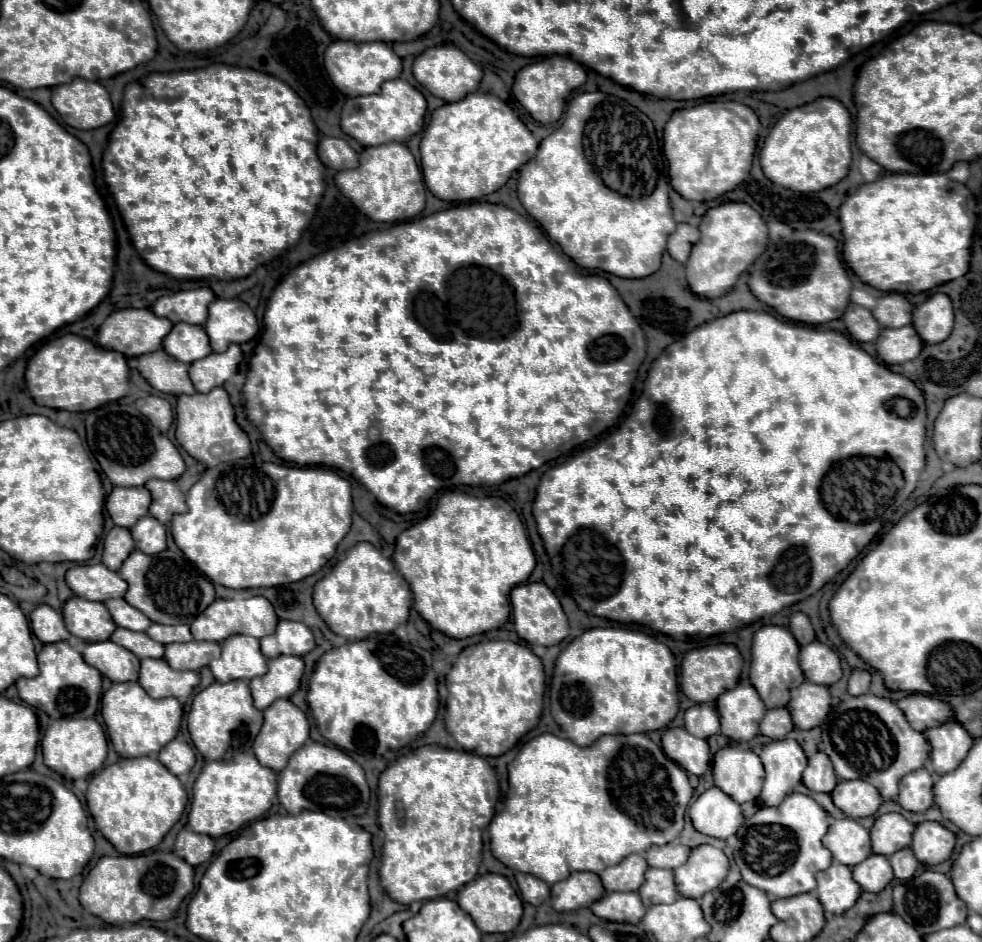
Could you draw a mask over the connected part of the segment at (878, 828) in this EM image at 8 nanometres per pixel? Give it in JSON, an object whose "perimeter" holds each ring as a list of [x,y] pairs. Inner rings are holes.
{"perimeter":[[[882,814],[876,818],[870,836],[874,854],[892,856],[896,850],[912,844],[914,824],[910,824],[902,814]]]}

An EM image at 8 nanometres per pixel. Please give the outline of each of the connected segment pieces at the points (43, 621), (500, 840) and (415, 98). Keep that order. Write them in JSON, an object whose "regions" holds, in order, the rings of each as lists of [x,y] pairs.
{"regions":[[[[40,604],[34,608],[34,612],[30,614],[30,626],[32,626],[32,632],[36,634],[36,638],[44,644],[52,644],[52,642],[70,638],[68,630],[64,626],[62,614],[58,610],[50,608],[48,604]]],[[[540,734],[540,736],[532,738],[530,742],[526,742],[522,746],[522,750],[518,752],[518,756],[508,764],[508,782],[510,782],[510,790],[508,790],[508,796],[504,800],[504,806],[492,818],[492,822],[488,826],[492,854],[502,864],[506,864],[508,868],[520,870],[520,872],[526,872],[526,874],[532,874],[532,876],[538,876],[540,880],[544,880],[548,884],[556,884],[556,882],[568,878],[570,872],[576,872],[576,870],[588,870],[588,872],[596,872],[598,874],[598,870],[604,870],[608,866],[616,866],[616,862],[620,862],[628,854],[644,854],[654,844],[662,846],[662,844],[668,844],[668,842],[676,840],[680,836],[682,828],[684,828],[684,812],[686,812],[686,806],[688,806],[688,802],[690,802],[690,798],[694,794],[694,790],[692,790],[692,786],[688,782],[686,772],[676,762],[672,762],[662,752],[662,748],[656,746],[646,734],[602,736],[602,738],[598,738],[588,748],[580,748],[574,742],[570,742],[566,738],[558,738],[554,734]]],[[[396,78],[382,86],[382,92],[370,96],[348,98],[342,108],[340,126],[348,136],[354,136],[362,146],[380,146],[386,142],[406,142],[410,136],[418,134],[424,126],[426,98],[410,82]]]]}

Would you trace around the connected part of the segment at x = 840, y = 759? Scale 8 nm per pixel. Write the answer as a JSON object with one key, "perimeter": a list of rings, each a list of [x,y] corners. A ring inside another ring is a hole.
{"perimeter":[[[870,692],[850,696],[832,710],[830,720],[824,724],[824,744],[838,778],[872,782],[886,800],[898,796],[900,778],[922,768],[932,750],[924,734],[908,726],[904,712],[892,700]]]}

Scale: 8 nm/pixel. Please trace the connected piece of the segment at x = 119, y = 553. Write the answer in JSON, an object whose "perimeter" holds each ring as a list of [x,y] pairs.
{"perimeter":[[[114,526],[114,528],[108,532],[106,540],[104,540],[102,562],[104,562],[104,566],[108,566],[110,570],[118,570],[132,550],[134,550],[134,540],[132,540],[130,530],[128,530],[128,528]]]}

